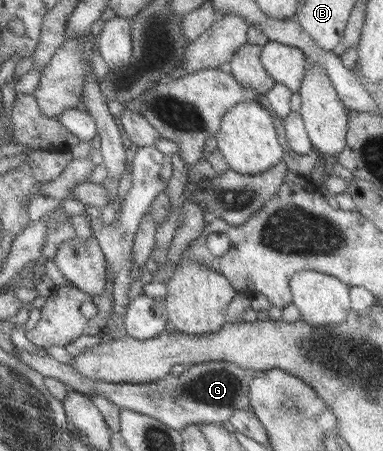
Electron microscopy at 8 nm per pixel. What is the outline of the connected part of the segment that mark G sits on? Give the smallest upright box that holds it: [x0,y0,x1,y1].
[16,349,255,431]

